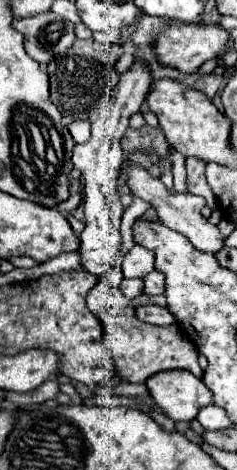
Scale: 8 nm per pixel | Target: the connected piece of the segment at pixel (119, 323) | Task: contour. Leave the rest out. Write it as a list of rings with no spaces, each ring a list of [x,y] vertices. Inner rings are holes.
[[[110,268],[110,272],[102,274],[98,278],[98,284],[88,294],[88,308],[94,312],[104,326],[104,346],[110,350],[116,372],[128,380],[142,384],[148,376],[162,372],[162,370],[190,370],[196,376],[202,376],[202,370],[198,366],[198,350],[194,348],[192,340],[182,332],[178,324],[172,324],[168,328],[152,326],[146,322],[140,322],[130,306],[130,300],[122,296],[120,292],[122,272],[120,268]]]

